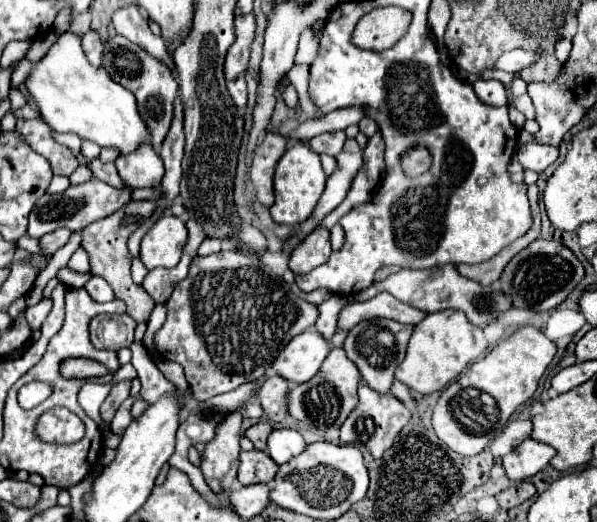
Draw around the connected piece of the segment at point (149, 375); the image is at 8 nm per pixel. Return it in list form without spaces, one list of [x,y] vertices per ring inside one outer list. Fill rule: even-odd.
[[[134,340],[134,342],[130,344],[130,350],[132,350],[132,360],[130,360],[130,362],[132,362],[132,366],[136,368],[138,378],[140,378],[140,382],[142,382],[140,396],[142,396],[148,404],[156,402],[162,394],[174,390],[174,384],[168,382],[168,380],[164,378],[164,374],[156,368],[156,364],[150,360],[148,350],[146,350],[146,346],[144,346],[142,342],[136,342],[136,340]]]

